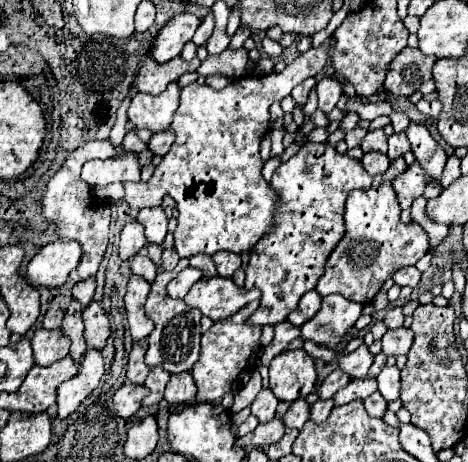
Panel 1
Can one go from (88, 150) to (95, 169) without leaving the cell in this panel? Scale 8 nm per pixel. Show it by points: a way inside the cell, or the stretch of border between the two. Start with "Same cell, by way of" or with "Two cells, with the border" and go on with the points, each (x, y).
Two cells, with the border (93, 189), (87, 182), (84, 182), (82, 180), (81, 169), (83, 168), (83, 165), (86, 162), (89, 162), (93, 159), (114, 158)

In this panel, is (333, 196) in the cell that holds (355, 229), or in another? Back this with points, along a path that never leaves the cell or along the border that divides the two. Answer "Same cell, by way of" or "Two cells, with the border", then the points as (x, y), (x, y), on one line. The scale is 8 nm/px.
Two cells, with the border (316, 289), (318, 280), (324, 273), (328, 256), (340, 243), (342, 236), (344, 236), (345, 203), (349, 193), (352, 190), (365, 190), (371, 187)

